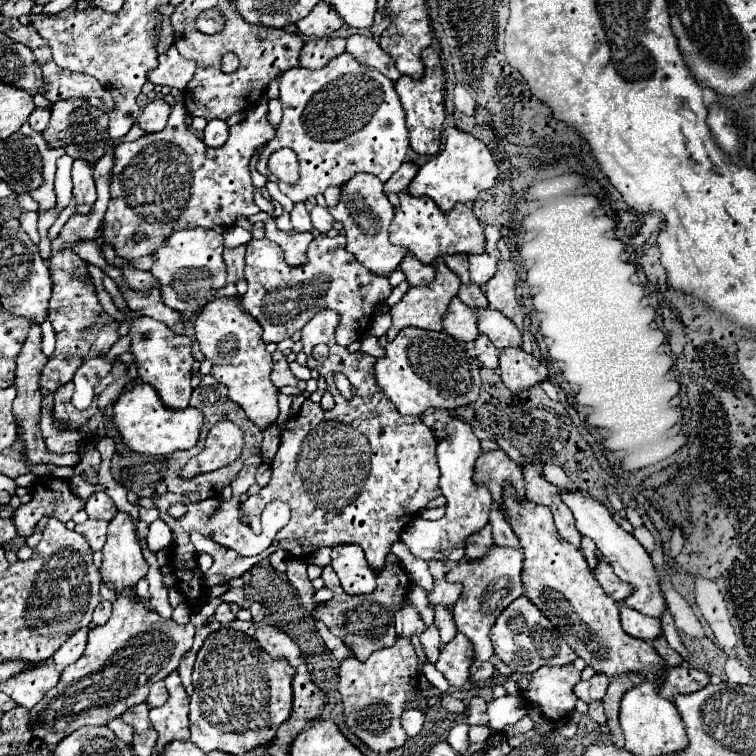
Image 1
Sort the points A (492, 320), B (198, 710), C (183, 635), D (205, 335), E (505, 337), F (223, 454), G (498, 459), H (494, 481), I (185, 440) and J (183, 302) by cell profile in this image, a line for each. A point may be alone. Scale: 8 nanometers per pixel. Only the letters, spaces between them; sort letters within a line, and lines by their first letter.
A E
B
C
D
F
G H
I
J

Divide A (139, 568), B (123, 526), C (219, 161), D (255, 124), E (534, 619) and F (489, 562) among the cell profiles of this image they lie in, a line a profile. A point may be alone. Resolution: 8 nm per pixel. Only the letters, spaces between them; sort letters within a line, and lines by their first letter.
A B
C D
E
F

